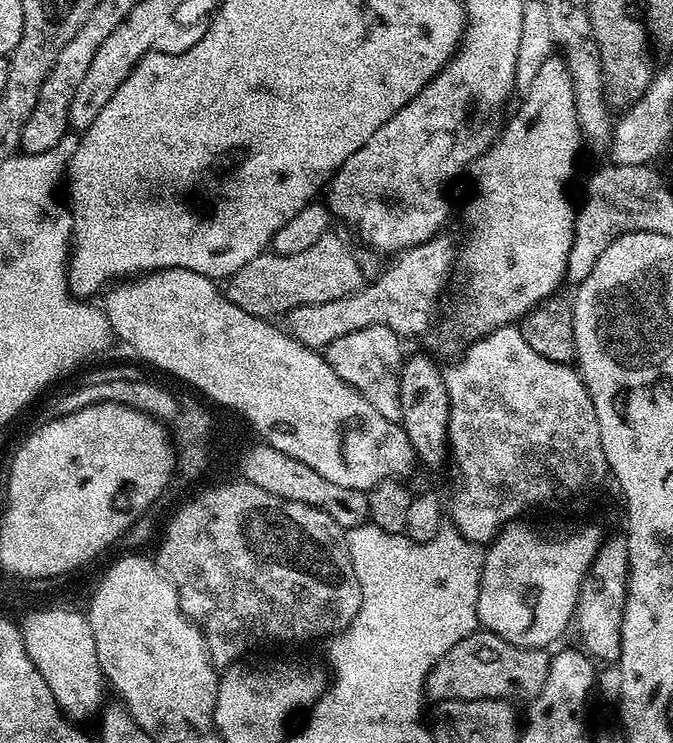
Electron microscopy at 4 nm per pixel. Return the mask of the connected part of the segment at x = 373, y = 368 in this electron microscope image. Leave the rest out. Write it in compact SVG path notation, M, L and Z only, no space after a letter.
M372 325L354 330L348 336L334 338L326 347L326 359L334 374L361 392L366 402L370 402L370 406L382 414L382 418L395 421L399 421L402 414L400 368L406 359L406 351L400 343L402 337L394 330L385 325Z

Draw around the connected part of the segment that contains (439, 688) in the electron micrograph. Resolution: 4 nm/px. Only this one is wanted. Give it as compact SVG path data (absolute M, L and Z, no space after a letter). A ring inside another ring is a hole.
M477 630L462 642L450 646L430 670L424 683L427 699L441 700L507 700L532 702L546 686L549 653L542 648L523 648L506 642L493 632Z

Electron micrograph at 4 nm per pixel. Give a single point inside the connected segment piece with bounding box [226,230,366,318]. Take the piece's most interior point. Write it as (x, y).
(269, 284)

